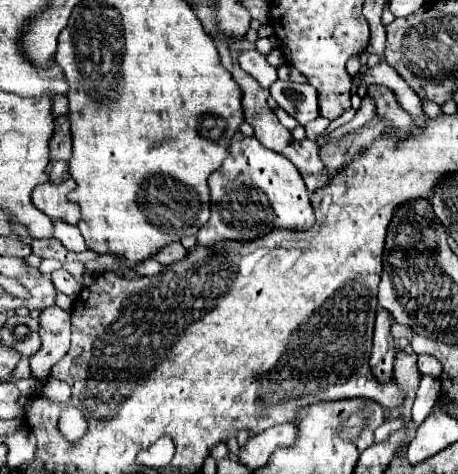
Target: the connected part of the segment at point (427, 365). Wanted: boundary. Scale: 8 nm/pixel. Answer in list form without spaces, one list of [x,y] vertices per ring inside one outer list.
[[[421,354],[419,356],[419,372],[423,376],[439,376],[441,374],[441,366],[439,366],[439,360],[435,356],[429,356],[429,354]]]

